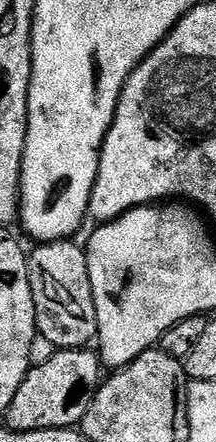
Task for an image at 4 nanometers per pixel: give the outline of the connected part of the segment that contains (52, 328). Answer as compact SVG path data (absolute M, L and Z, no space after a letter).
M60 239L58 243L43 243L34 248L28 261L38 336L54 343L52 346L57 349L88 348L97 338L97 314L84 246Z

